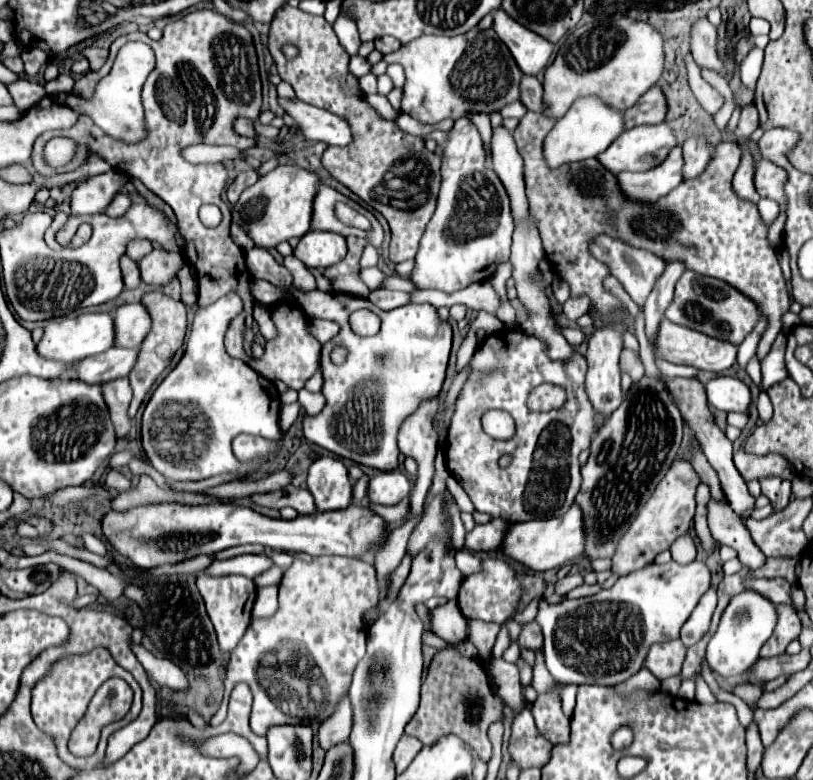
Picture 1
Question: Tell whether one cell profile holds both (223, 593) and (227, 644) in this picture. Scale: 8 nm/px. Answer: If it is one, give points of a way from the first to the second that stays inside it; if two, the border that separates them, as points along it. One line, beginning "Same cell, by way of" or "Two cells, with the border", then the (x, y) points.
Same cell, by way of (229, 641)

